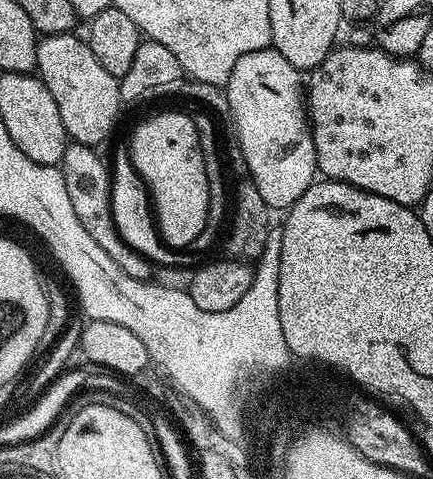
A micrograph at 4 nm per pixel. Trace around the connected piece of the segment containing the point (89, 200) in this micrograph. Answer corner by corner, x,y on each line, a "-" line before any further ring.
92,149
89,154
84,154
84,158
63,158
59,168
64,173
70,205
73,206
82,228
86,228
86,232
90,232
94,244
98,244
98,248
102,248
102,252
106,252
106,256
110,256
110,260
114,260
114,264
118,264
118,268
122,268
122,272
126,272
126,276
134,276
134,280
143,282
149,281
153,277
153,263
139,252
132,250
126,240
119,235
118,228
115,227
114,216
111,212
112,180
109,163
105,159
103,162
99,158
99,153

